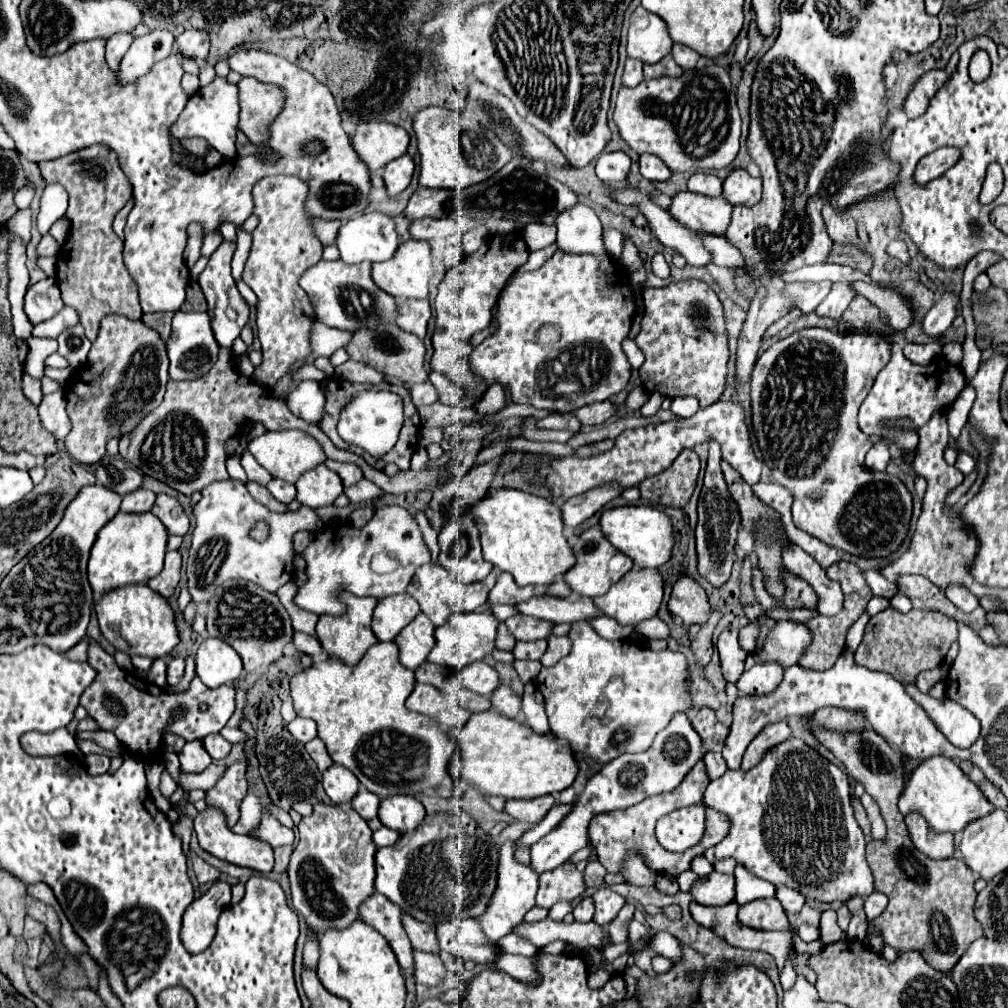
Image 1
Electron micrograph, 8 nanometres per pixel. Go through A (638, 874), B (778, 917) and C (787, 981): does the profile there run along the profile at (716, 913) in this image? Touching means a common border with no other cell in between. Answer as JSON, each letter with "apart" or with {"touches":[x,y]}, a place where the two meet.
{"A":"apart","B":{"touches":[758,928]},"C":{"touches":[785,963]}}

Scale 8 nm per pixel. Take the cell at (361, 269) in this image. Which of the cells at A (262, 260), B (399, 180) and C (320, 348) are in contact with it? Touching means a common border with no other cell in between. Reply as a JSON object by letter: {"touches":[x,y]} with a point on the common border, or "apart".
{"A":{"touches":[306,292]},"B":"apart","C":{"touches":[333,327]}}

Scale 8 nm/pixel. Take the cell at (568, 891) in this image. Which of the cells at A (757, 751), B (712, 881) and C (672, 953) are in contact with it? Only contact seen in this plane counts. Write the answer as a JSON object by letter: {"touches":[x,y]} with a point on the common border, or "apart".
{"A":"apart","B":"apart","C":"apart"}

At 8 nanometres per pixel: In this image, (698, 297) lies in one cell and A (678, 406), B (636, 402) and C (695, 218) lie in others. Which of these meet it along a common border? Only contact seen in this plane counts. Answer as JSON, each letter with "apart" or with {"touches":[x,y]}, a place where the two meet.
{"A":{"touches":[689,396]},"B":{"touches":[645,389]},"C":"apart"}

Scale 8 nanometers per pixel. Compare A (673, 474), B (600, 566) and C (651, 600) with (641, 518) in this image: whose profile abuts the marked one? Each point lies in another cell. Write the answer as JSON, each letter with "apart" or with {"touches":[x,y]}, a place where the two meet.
{"A":{"touches":[652,504]},"B":{"touches":[615,546]},"C":{"touches":[647,567]}}

